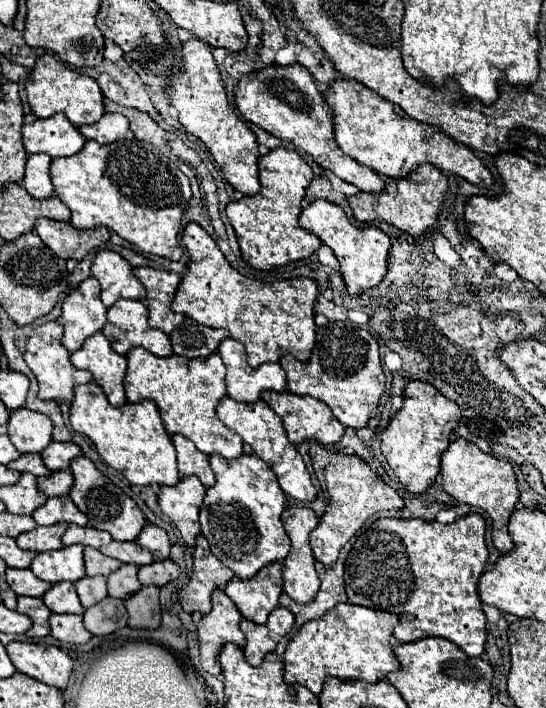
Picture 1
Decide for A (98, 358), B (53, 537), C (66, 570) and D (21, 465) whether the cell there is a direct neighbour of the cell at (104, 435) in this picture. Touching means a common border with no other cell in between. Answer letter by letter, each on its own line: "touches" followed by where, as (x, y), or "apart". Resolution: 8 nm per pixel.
A: touches (106, 395)
B: apart
C: apart
D: apart

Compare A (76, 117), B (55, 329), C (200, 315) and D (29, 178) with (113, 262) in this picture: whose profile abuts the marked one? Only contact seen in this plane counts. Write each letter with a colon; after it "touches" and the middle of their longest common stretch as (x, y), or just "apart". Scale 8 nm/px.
A: apart
B: apart
C: apart
D: apart

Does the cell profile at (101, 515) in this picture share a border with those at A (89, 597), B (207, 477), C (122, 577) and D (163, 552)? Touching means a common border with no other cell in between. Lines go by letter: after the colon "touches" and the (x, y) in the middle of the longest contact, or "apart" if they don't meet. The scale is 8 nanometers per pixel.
A: apart
B: apart
C: apart
D: touches (140, 531)

